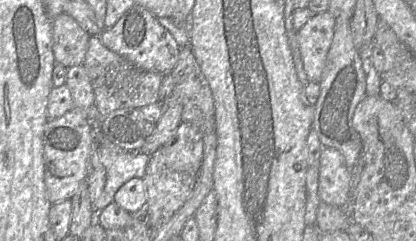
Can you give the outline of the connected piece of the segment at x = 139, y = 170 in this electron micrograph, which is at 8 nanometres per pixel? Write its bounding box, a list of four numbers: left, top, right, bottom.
[93,131,150,211]

